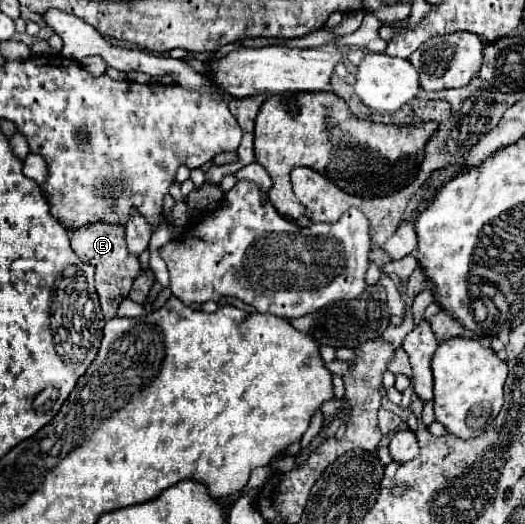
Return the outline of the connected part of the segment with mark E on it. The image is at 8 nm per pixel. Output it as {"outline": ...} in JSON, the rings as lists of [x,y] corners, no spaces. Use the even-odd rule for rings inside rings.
{"outline":[[[90,225],[90,227],[84,227],[84,229],[70,231],[70,241],[72,241],[74,253],[82,261],[90,263],[96,269],[96,291],[98,291],[98,297],[100,297],[104,317],[106,319],[116,317],[118,305],[122,303],[122,299],[128,297],[128,293],[132,289],[132,281],[140,273],[138,257],[130,255],[128,249],[126,249],[124,229],[120,229],[118,225]]]}

